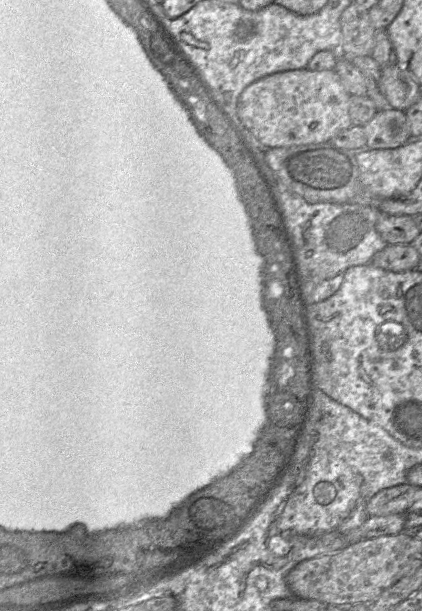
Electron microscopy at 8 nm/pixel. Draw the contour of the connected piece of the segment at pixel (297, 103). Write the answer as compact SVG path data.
M299 69L275 73L249 85L240 95L238 115L253 135L268 147L285 147L329 142L339 132L352 126L349 116L351 95L335 70Z

